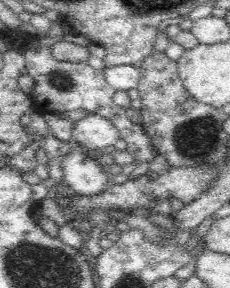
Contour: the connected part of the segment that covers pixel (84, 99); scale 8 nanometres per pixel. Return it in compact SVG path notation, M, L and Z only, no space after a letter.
M23 38L21 50L25 50L27 73L33 77L35 87L32 90L32 102L46 104L41 106L43 112L64 113L73 110L83 110L86 114L95 113L111 121L117 130L118 139L127 143L127 152L139 162L150 163L157 152L153 148L151 138L139 124L133 124L125 115L123 102L116 100L119 93L109 84L104 76L104 70L95 70L87 61L79 63L57 62L52 58L50 48L32 48L30 38Z

